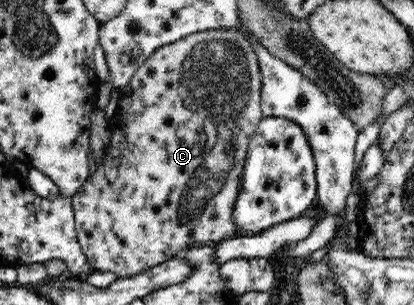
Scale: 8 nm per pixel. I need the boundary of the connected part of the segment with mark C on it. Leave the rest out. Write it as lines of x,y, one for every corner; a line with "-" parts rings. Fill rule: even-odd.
235,28
206,30
201,33
189,34
179,41
158,47
149,57
146,57
129,83
120,89
118,110
108,115
107,123
111,132
110,146
107,150
108,157
98,165
95,173
88,176
88,180
80,186
81,190
70,197
80,247
82,247
92,270
113,273
118,279
130,278
183,255
197,244
220,242
242,235
241,229
235,224
233,213
241,190
240,184
242,184
241,176
242,170
244,170
246,150
248,150
250,139
254,136
258,123
263,118
261,80
256,53
249,41

